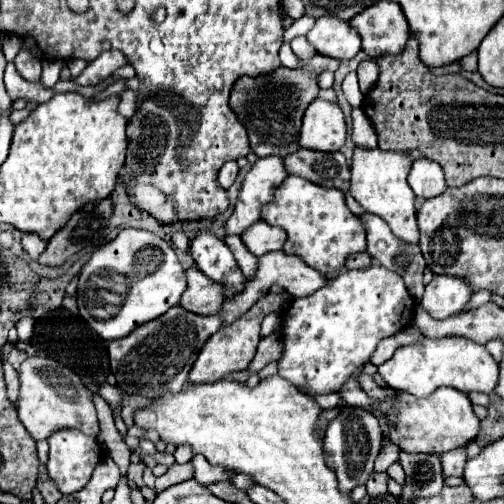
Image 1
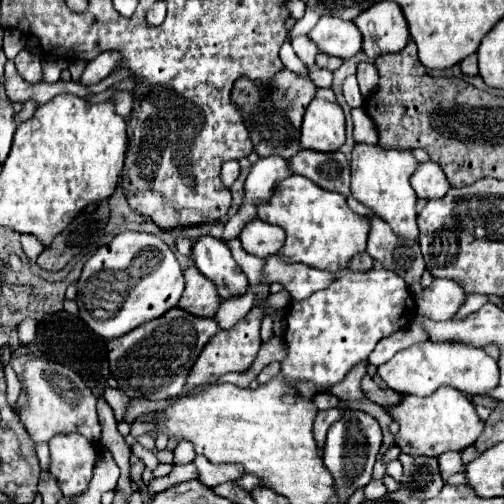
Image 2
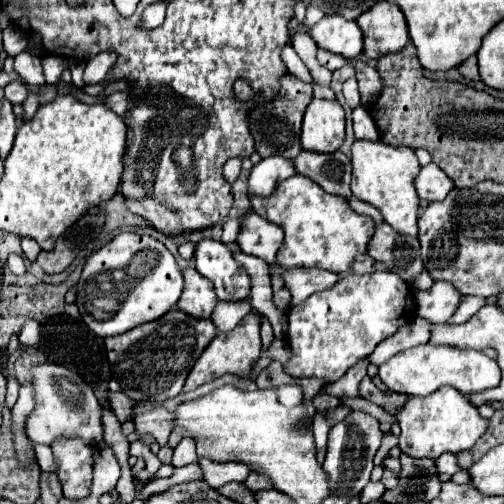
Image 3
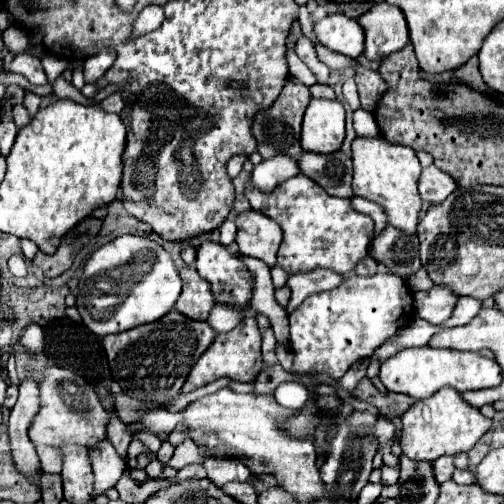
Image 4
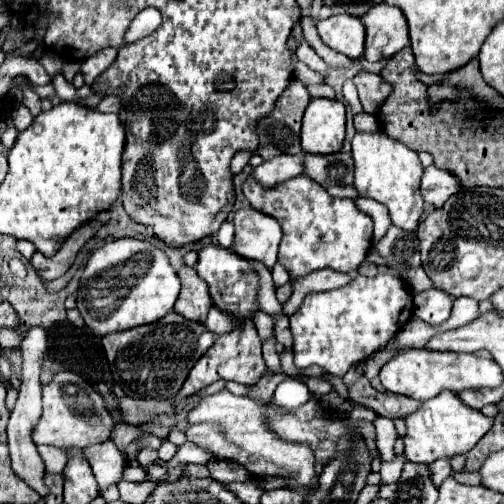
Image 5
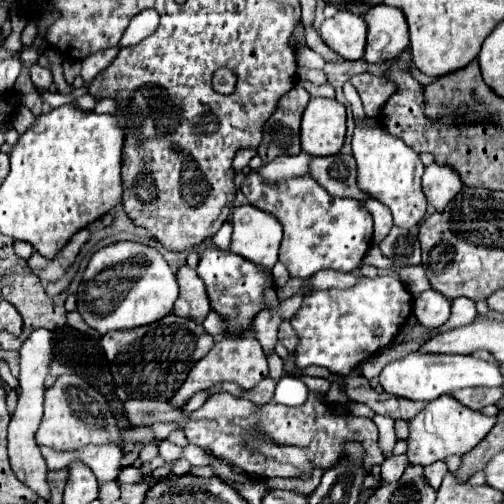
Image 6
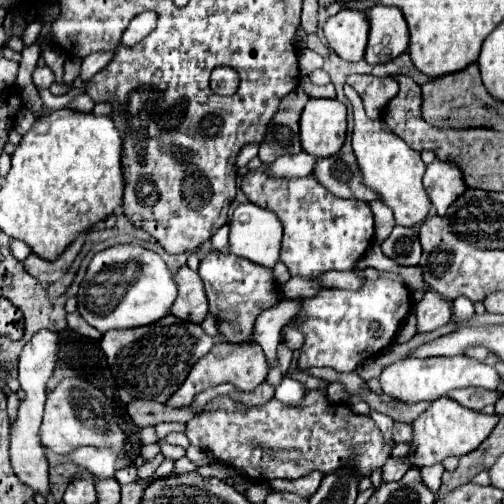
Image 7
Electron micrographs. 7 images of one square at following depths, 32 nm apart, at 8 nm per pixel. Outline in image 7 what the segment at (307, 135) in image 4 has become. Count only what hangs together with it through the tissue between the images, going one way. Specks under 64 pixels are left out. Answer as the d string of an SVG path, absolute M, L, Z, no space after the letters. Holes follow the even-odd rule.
M310 98L300 118L302 150L312 156L334 156L346 136L346 106L338 100Z

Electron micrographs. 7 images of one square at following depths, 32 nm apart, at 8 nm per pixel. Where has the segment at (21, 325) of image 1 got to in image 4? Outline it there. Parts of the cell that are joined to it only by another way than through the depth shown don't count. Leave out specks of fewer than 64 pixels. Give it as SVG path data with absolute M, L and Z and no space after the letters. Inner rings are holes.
M30 322L22 336L20 336L20 344L30 352L30 354L36 354L36 352L42 352L44 348L44 332L42 328L36 324L36 322Z

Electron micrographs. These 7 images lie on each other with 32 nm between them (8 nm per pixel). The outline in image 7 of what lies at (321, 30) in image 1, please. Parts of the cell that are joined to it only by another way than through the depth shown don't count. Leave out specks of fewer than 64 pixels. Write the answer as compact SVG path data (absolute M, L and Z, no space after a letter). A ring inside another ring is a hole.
M340 10L336 16L330 16L322 32L328 40L328 46L344 60L358 62L364 58L364 48L368 40L368 18L364 12Z

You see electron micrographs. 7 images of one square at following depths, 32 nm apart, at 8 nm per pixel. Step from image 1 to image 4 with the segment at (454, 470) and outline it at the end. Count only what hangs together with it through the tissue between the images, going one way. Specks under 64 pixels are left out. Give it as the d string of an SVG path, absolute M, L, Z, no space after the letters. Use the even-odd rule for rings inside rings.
M442 456L434 462L434 470L436 470L436 480L440 480L438 484L446 482L452 478L456 466L454 466L454 456Z

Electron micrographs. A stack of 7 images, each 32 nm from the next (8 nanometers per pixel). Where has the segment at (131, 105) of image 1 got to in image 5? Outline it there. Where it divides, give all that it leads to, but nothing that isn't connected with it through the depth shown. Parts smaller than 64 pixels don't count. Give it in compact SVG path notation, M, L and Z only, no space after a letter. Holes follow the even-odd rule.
M110 94L106 96L98 106L96 106L100 112L120 112L120 98Z

